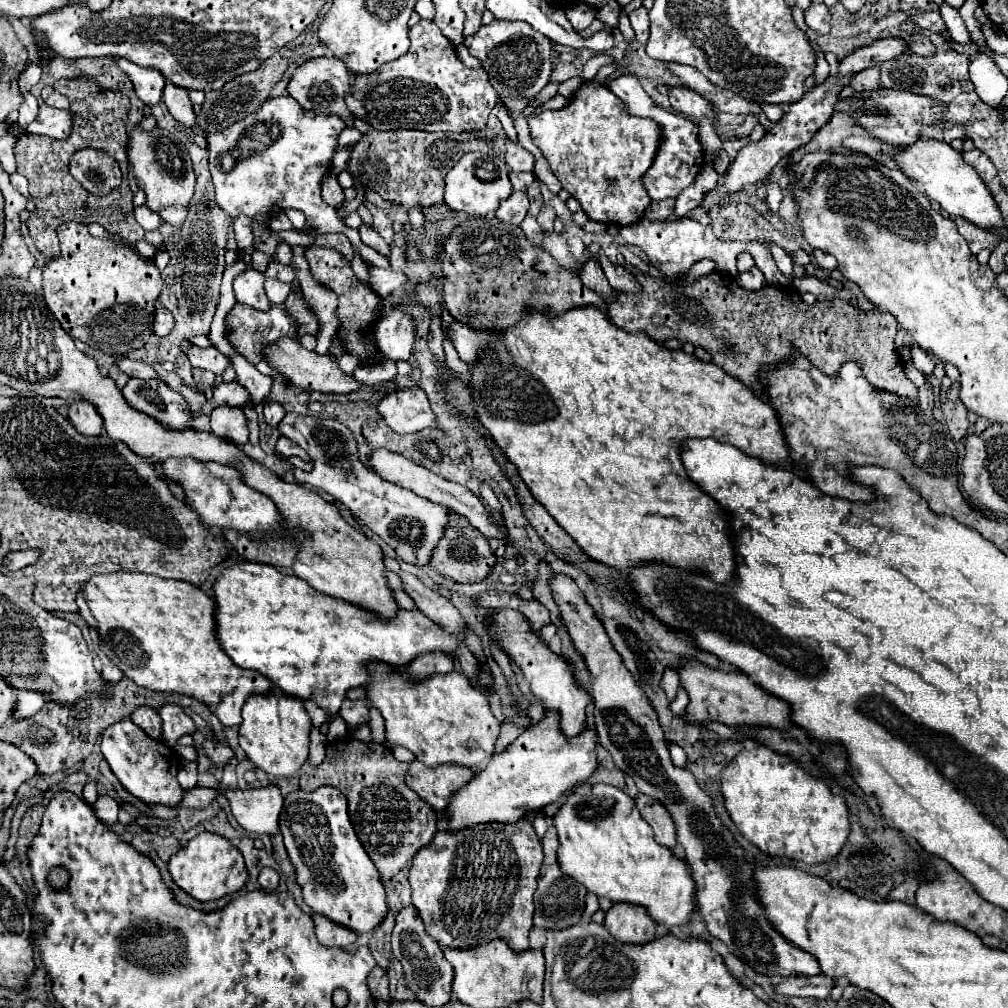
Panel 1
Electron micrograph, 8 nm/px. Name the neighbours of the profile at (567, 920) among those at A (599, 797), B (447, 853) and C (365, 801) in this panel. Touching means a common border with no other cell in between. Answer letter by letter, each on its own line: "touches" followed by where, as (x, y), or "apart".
A: touches (559, 864)
B: touches (536, 882)
C: apart

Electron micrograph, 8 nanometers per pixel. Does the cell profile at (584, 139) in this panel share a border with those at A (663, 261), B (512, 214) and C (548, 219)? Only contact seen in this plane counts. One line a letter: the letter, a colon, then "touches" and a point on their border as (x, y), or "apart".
A: touches (632, 223)
B: apart
C: apart

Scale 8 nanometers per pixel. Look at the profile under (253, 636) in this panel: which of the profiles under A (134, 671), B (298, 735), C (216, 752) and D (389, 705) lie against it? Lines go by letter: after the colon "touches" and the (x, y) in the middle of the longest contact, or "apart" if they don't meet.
A: touches (230, 657)
B: touches (289, 695)
C: apart
D: touches (380, 664)

